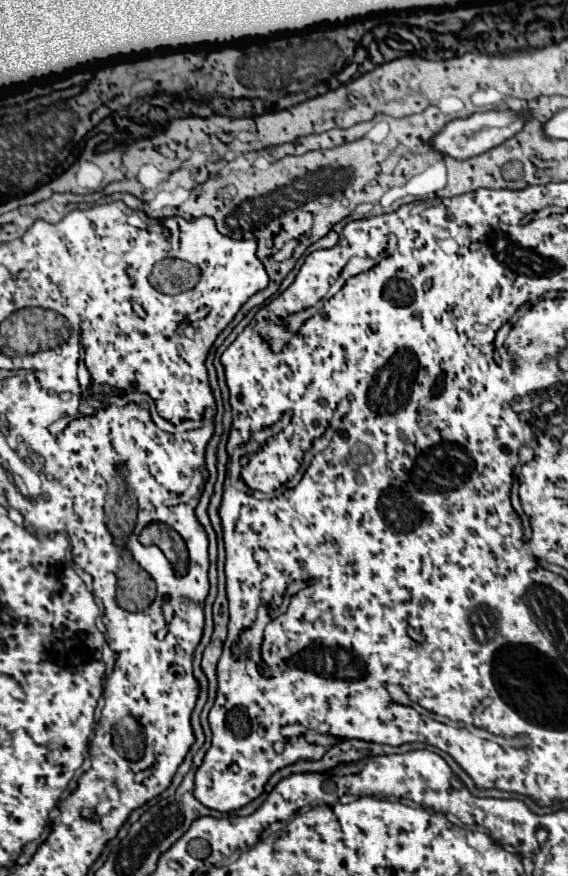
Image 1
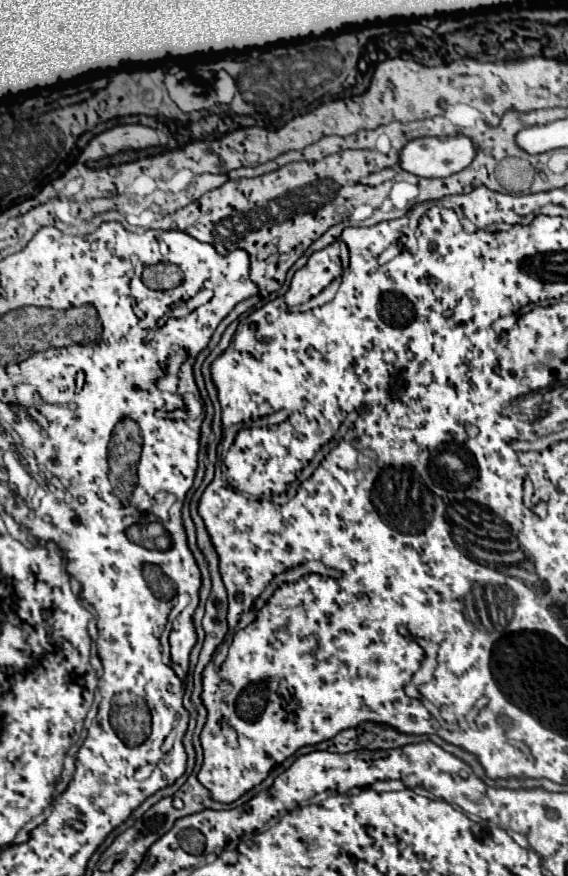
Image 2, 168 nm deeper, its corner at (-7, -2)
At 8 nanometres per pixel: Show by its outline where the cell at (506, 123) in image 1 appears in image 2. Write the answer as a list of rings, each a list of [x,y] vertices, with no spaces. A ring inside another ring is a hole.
[[[462,134],[444,138],[416,138],[404,146],[400,166],[416,176],[444,178],[464,170],[474,156],[474,142]]]

